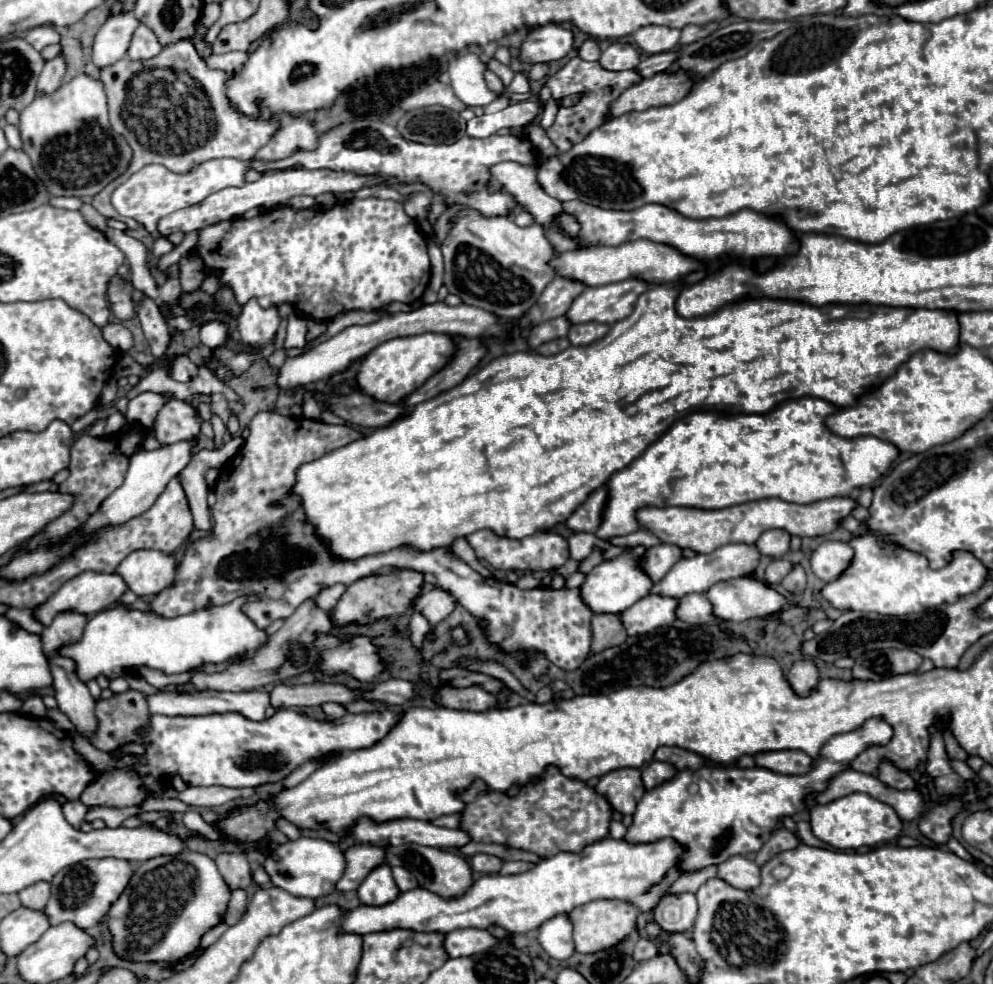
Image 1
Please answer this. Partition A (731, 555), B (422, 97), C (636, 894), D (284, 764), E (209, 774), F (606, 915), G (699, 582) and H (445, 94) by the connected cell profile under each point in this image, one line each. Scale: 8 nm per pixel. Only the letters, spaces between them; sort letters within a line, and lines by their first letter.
A G
B H
C
D E
F

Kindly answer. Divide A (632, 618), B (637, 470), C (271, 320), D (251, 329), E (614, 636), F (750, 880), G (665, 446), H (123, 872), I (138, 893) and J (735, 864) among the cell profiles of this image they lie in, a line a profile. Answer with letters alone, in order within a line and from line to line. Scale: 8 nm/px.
A
B G
C D
E
F J
H
I

